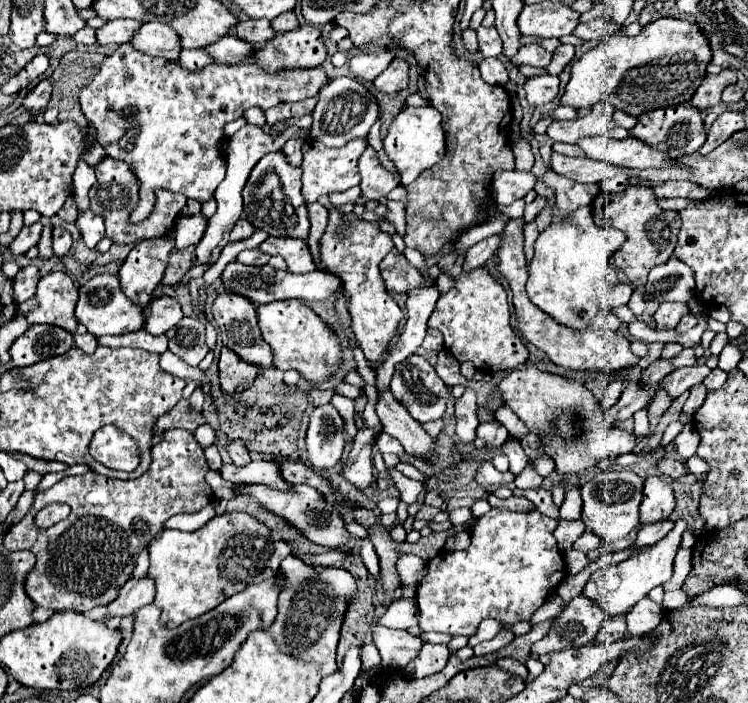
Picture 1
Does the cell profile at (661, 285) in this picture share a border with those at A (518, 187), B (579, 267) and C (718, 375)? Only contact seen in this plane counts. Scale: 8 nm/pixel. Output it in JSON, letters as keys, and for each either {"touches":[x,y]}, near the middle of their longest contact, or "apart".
{"A":"apart","B":"apart","C":"apart"}

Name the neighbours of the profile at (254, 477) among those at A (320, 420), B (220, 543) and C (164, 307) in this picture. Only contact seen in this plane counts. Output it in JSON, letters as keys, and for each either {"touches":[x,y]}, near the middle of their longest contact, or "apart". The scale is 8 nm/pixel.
{"A":"apart","B":"apart","C":"apart"}

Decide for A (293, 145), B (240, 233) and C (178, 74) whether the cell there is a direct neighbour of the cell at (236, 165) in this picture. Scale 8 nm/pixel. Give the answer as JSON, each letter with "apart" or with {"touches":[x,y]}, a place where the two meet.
{"A":{"touches":[289,139]},"B":{"touches":[232,228]},"C":{"touches":[223,177]}}

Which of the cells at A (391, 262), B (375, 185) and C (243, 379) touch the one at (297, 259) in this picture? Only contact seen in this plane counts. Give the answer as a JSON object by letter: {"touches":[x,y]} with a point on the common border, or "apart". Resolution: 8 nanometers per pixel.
{"A":"apart","B":"apart","C":"apart"}

